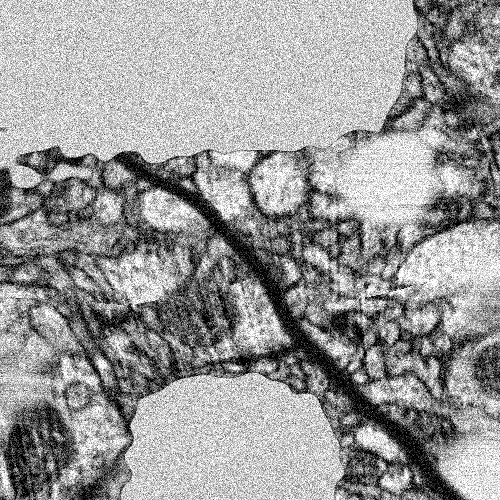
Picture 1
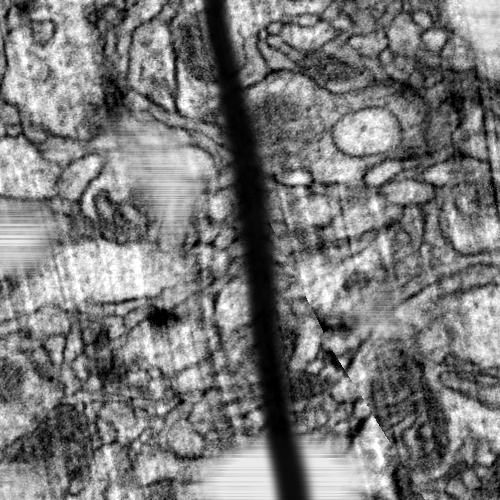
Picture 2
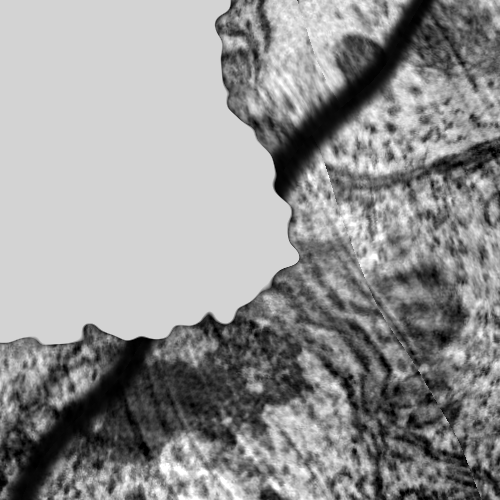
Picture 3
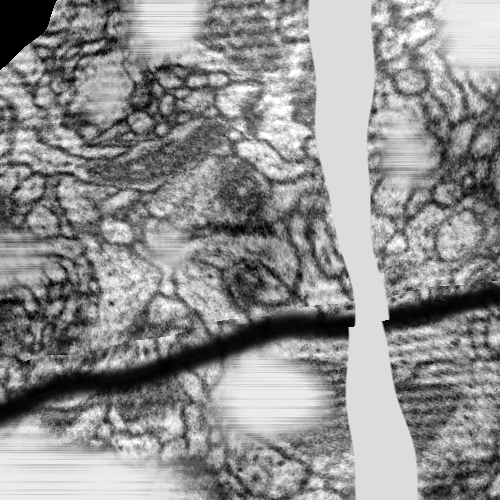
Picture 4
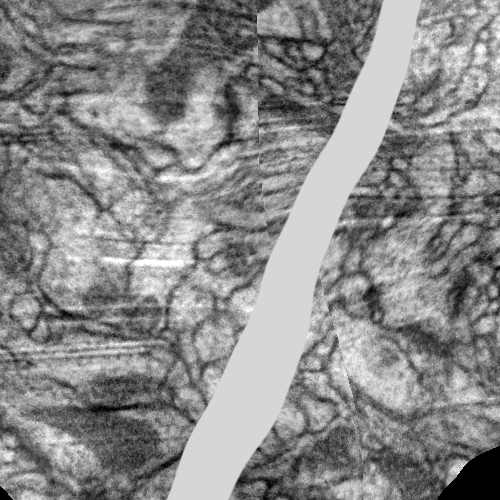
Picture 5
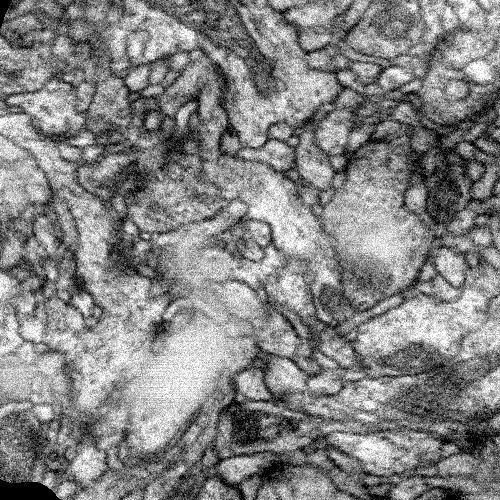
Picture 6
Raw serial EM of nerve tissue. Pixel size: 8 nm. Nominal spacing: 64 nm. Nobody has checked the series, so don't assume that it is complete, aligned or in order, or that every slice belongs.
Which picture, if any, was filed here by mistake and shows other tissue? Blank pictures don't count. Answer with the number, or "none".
3

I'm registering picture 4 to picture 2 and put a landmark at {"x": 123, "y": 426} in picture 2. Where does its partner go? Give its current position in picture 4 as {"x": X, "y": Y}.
{"x": 37, "y": 286}

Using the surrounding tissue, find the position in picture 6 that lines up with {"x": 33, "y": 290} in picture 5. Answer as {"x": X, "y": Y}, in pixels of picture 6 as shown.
{"x": 437, "y": 246}

